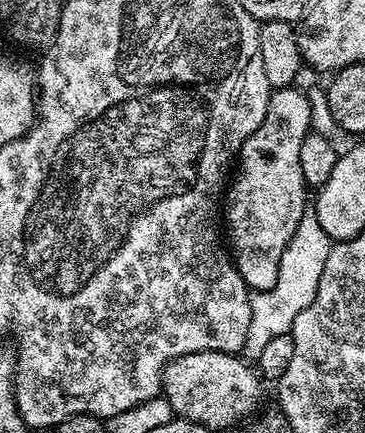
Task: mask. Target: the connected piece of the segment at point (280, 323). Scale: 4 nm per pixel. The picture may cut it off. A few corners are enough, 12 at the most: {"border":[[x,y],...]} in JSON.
{"border":[[314,211],[270,289],[250,298],[245,356],[290,333],[312,303],[332,240]]}

